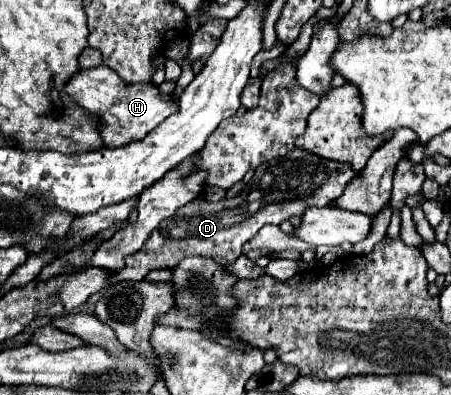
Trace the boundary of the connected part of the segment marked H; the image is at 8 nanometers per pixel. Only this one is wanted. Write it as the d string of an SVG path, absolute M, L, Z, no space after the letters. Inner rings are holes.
M97 66L81 70L65 84L67 94L85 110L95 112L103 120L101 136L105 146L117 148L135 140L143 140L153 128L157 128L167 116L177 112L177 102L169 94L161 94L159 88L149 84L125 84L109 66Z

